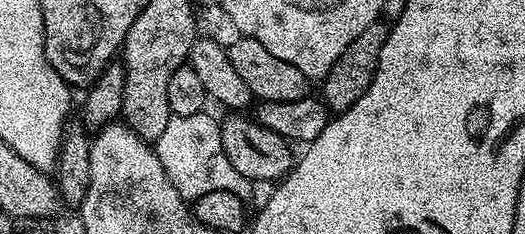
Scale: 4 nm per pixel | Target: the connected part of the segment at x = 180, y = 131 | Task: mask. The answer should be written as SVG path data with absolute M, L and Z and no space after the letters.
M209 112L191 116L171 115L167 128L154 141L154 148L165 173L177 192L187 201L193 201L206 193L235 193L242 200L249 200L254 189L251 180L237 173L224 153L221 124Z

